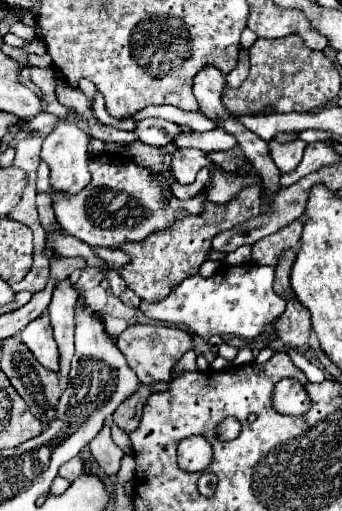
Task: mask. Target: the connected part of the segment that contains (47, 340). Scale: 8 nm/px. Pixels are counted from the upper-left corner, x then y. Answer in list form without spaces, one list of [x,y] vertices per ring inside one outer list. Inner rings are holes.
[[[40,315],[38,319],[34,319],[22,333],[22,343],[34,353],[34,357],[40,361],[42,367],[50,369],[50,371],[58,371],[60,367],[60,355],[58,355],[58,345],[54,341],[52,335],[52,327],[50,327],[50,319],[48,315]]]

